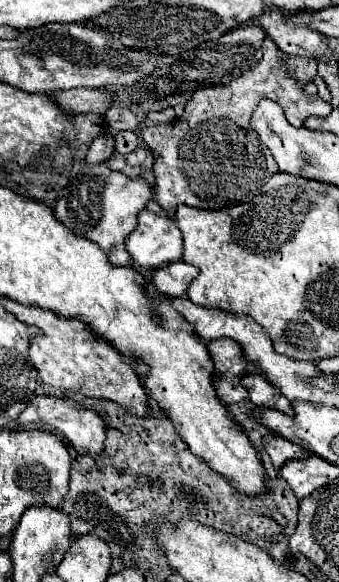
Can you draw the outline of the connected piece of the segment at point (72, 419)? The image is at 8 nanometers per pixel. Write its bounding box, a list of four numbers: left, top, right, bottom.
[17,396,105,456]

